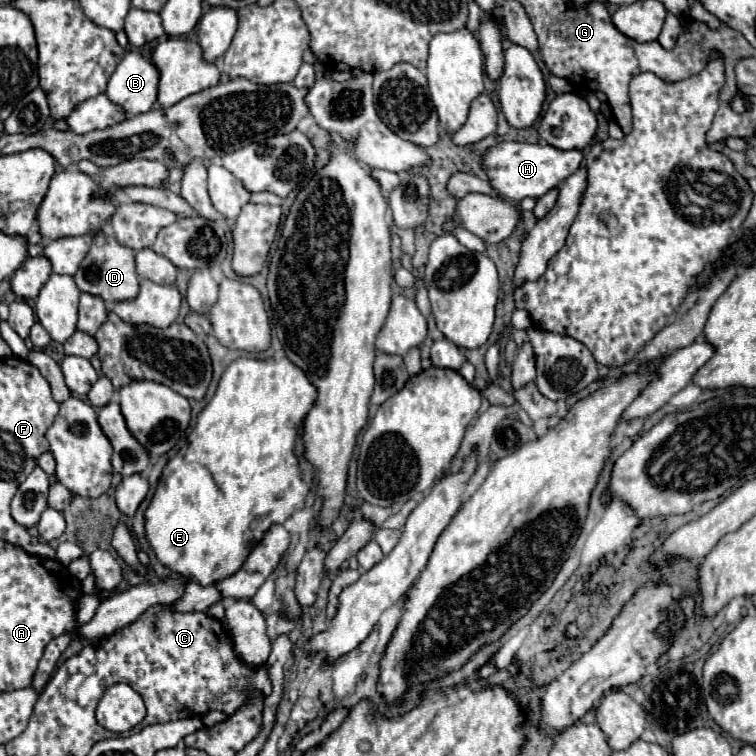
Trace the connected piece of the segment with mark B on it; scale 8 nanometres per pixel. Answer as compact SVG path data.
M129 49L107 85L107 97L125 107L129 115L147 113L157 101L159 71L149 53Z

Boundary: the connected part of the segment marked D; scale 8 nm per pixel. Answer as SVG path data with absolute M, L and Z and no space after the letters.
M97 233L93 237L91 249L79 265L75 273L75 283L81 291L91 295L101 295L107 303L135 299L139 291L139 279L135 273L135 251L129 247L121 247L113 235Z

